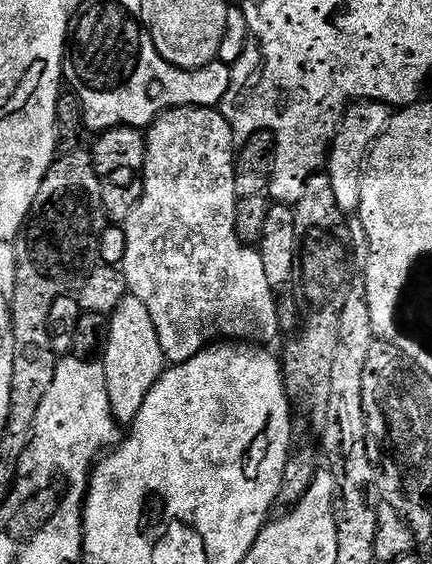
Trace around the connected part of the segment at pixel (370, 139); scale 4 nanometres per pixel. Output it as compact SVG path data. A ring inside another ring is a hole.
M361 101L359 104L349 105L342 115L342 121L326 159L326 173L330 185L334 187L338 208L346 216L355 215L359 211L368 155L372 153L375 142L384 135L384 129L390 124L393 113L393 107L387 102Z

